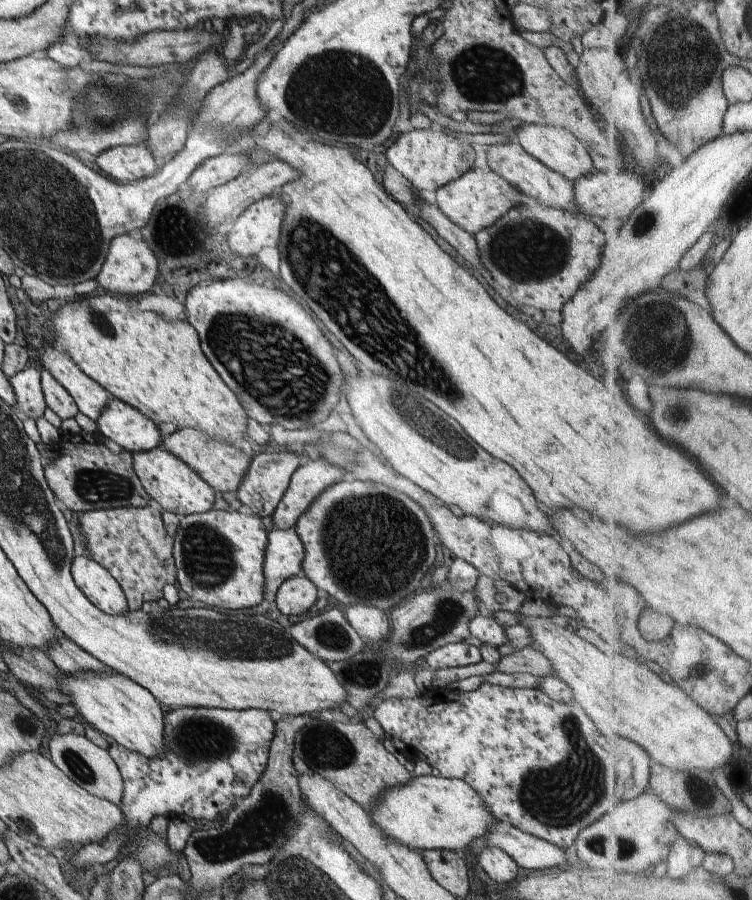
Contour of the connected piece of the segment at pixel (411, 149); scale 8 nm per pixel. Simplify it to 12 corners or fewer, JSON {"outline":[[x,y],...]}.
{"outline":[[436,126],[399,134],[387,162],[418,192],[473,168],[467,139]]}

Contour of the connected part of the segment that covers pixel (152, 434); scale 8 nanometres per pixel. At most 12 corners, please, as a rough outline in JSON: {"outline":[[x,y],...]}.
{"outline":[[111,397],[98,430],[126,452],[161,444],[158,425]]}

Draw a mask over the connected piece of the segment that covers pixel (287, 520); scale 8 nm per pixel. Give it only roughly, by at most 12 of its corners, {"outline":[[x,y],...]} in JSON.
{"outline":[[323,458],[292,473],[272,516],[274,529],[299,516],[346,472]]}

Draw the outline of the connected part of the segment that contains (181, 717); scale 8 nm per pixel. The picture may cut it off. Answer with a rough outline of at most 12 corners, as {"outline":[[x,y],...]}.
{"outline":[[171,708],[159,758],[111,741],[126,827],[64,862],[97,868],[152,818],[247,797],[275,733],[262,709]]}

